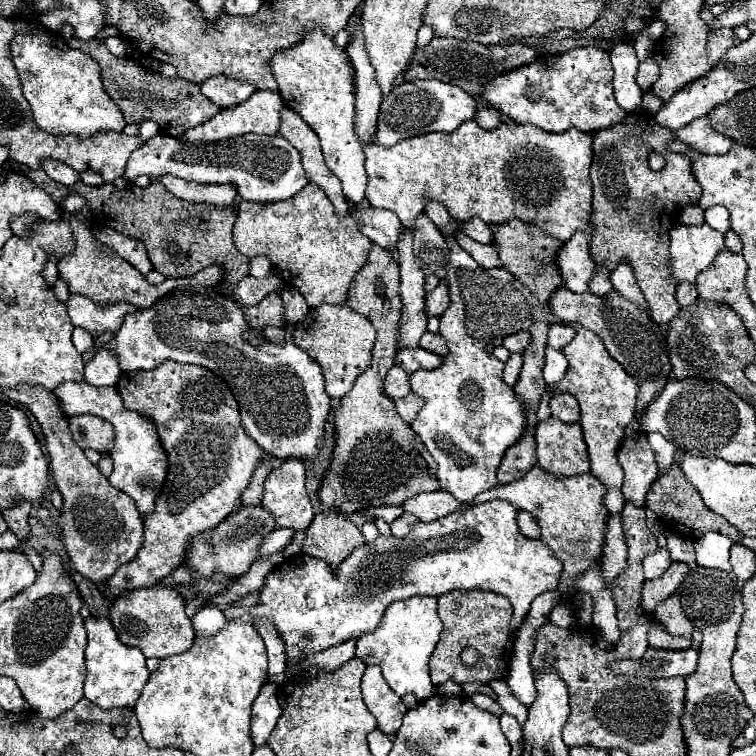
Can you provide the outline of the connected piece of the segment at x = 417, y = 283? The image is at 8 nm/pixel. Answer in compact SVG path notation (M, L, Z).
M404 230L398 242L398 262L400 262L400 296L402 296L402 322L400 322L400 348L416 348L420 336L426 332L424 314L424 274L420 272L412 254L412 232Z

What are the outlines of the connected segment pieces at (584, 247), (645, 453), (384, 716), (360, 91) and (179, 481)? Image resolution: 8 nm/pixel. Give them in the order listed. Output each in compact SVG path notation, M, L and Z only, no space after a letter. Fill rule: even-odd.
M576 232L564 244L564 250L558 252L558 268L568 290L576 294L588 292L588 282L596 268L594 260L590 258L590 238Z
M636 432L634 436L622 440L618 450L618 462L624 470L624 498L634 500L638 506L644 506L646 492L658 478L656 458L644 432Z
M368 666L362 676L362 696L364 704L372 712L372 716L378 720L378 728L384 734L396 734L404 712L408 708L404 706L402 698L392 692L392 688L386 684L382 670L378 666Z
M356 10L356 28L352 32L352 40L346 46L346 52L356 70L356 118L354 118L356 134L358 134L358 140L364 146L368 146L374 140L382 92L380 92L380 86L376 84L374 68L366 54L360 10Z
M162 362L154 370L122 374L118 382L124 408L148 416L156 428L168 456L168 476L156 498L154 512L144 516L144 544L134 560L120 566L106 582L104 596L118 598L138 588L152 588L172 574L186 556L188 540L238 508L240 494L248 488L258 464L272 456L264 452L244 432L228 384L202 366Z

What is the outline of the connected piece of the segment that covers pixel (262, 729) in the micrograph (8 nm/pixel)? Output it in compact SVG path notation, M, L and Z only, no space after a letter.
M264 684L258 698L252 706L252 740L254 746L266 744L266 738L274 730L278 718L282 714L282 708L276 700L276 684Z

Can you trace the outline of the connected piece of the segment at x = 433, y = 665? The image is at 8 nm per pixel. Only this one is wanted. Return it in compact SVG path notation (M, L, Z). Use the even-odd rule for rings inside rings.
M452 590L438 598L438 616L444 622L440 642L430 658L430 676L432 684L440 686L446 680L454 682L482 682L502 678L508 674L508 664L512 658L514 636L508 628L512 618L512 606L506 596L484 592L484 590ZM470 646L478 650L480 660L474 666L466 666L460 658L460 652Z

